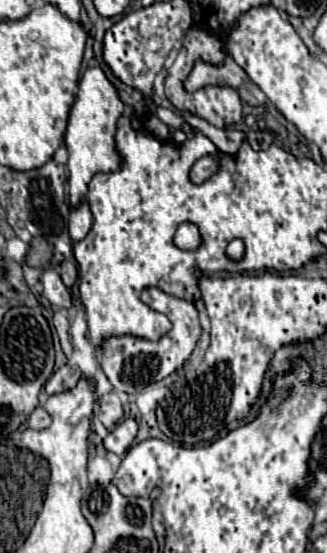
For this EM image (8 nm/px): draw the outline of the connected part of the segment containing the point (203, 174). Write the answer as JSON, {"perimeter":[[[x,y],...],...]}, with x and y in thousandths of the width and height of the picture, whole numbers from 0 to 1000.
{"perimeter":[[[627,282],[609,288],[581,307],[581,325],[596,333],[615,333],[639,324],[670,306],[661,282]]]}

